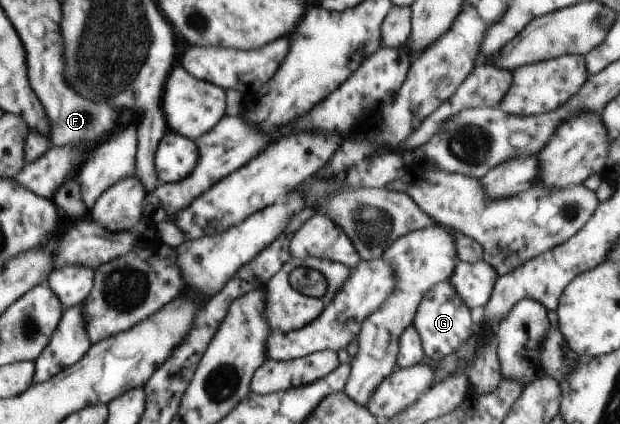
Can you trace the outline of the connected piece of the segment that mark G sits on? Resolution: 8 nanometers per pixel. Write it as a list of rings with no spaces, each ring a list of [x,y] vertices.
[[[449,281],[435,284],[425,293],[412,325],[419,332],[425,355],[433,361],[441,361],[446,355],[452,354],[475,331],[470,309]]]

